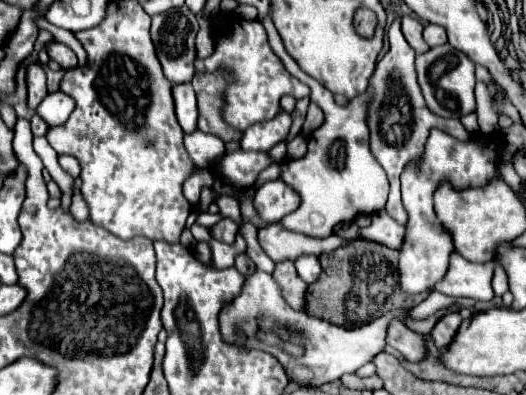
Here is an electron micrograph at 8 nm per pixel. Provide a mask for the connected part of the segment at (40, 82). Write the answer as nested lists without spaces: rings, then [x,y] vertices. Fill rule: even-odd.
[[[36,62],[36,64],[30,64],[28,66],[28,106],[32,110],[38,108],[38,104],[46,98],[48,90],[46,90],[46,72],[44,68]]]

